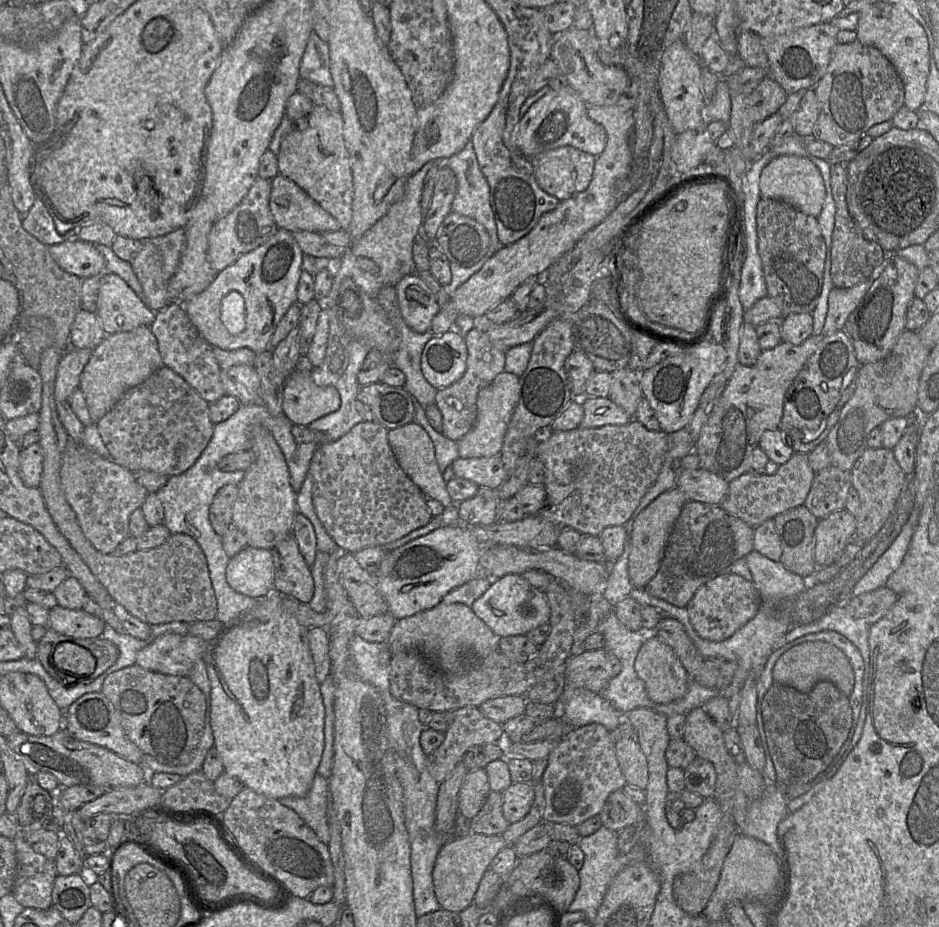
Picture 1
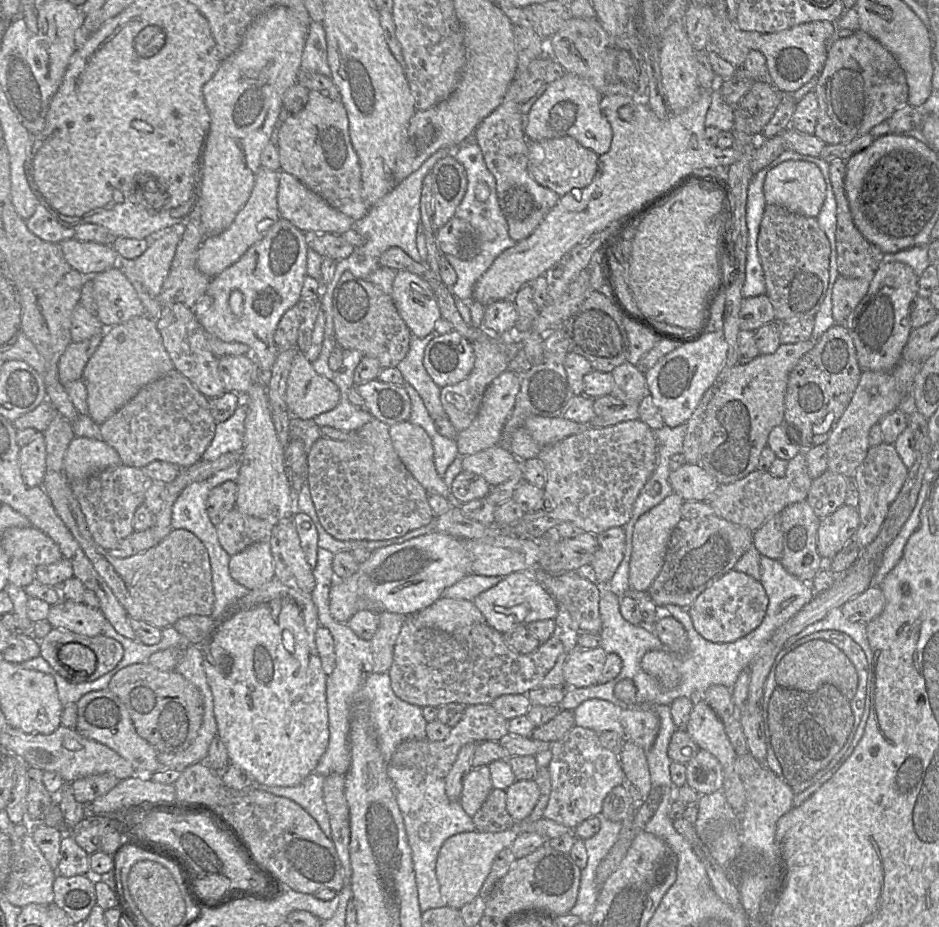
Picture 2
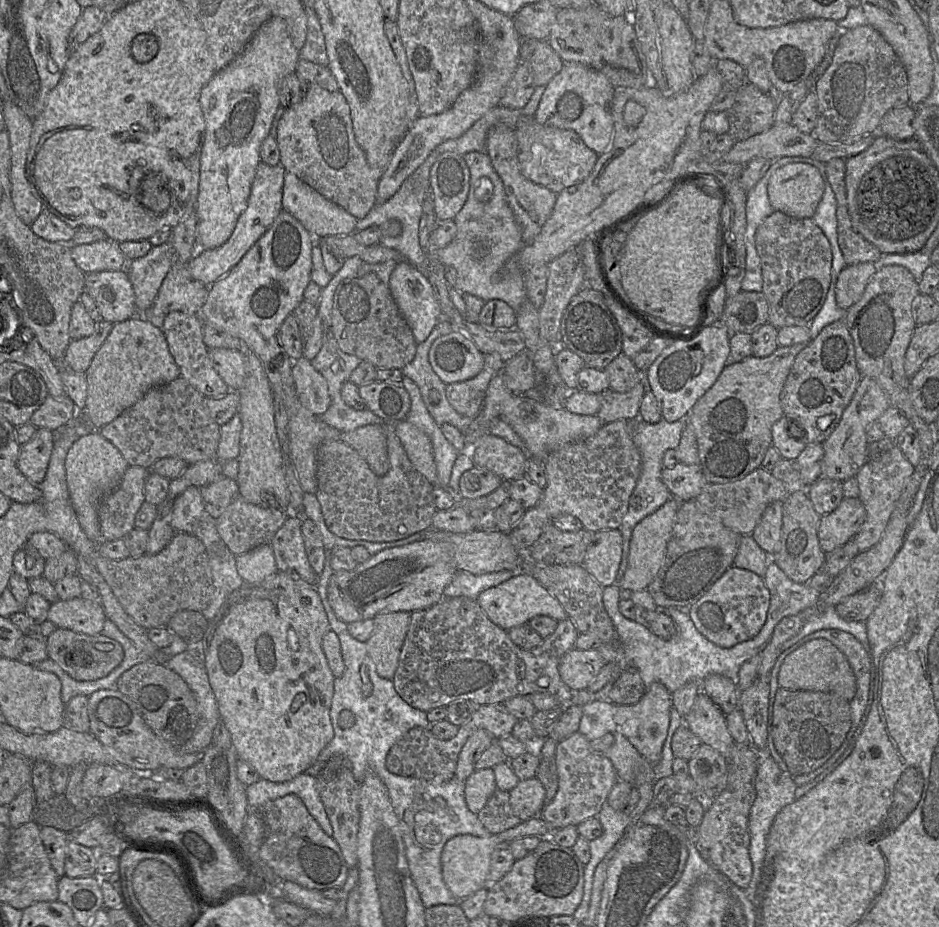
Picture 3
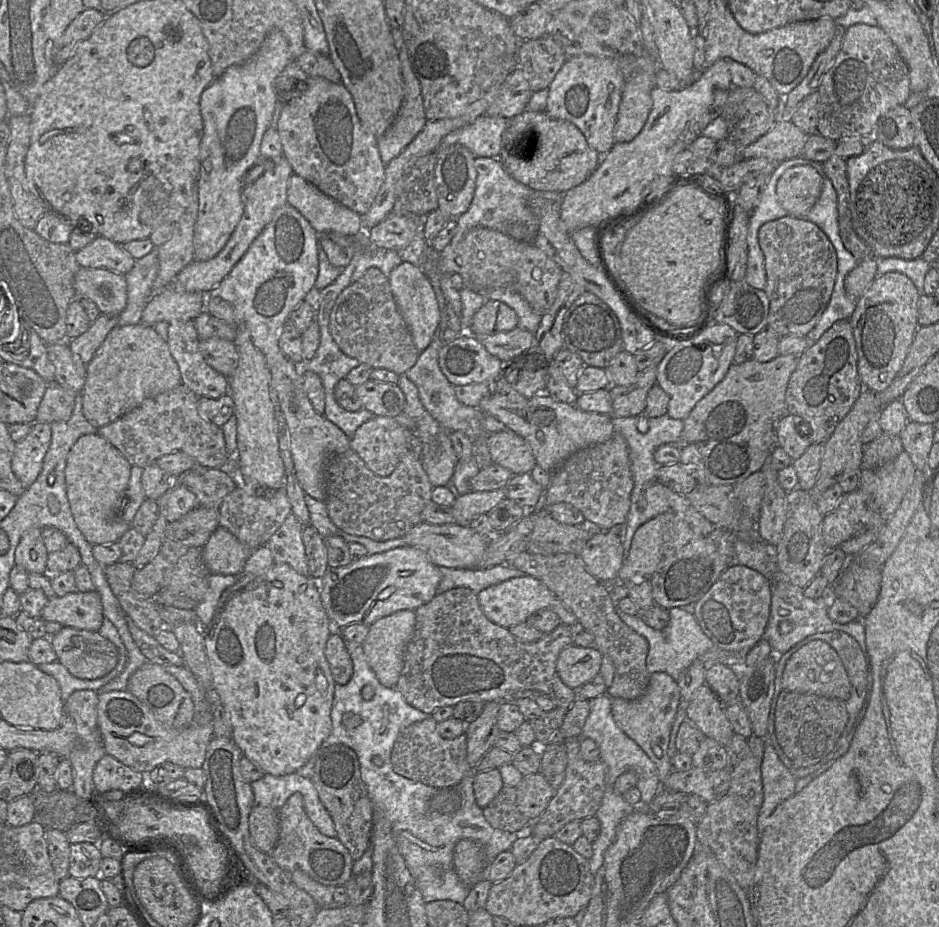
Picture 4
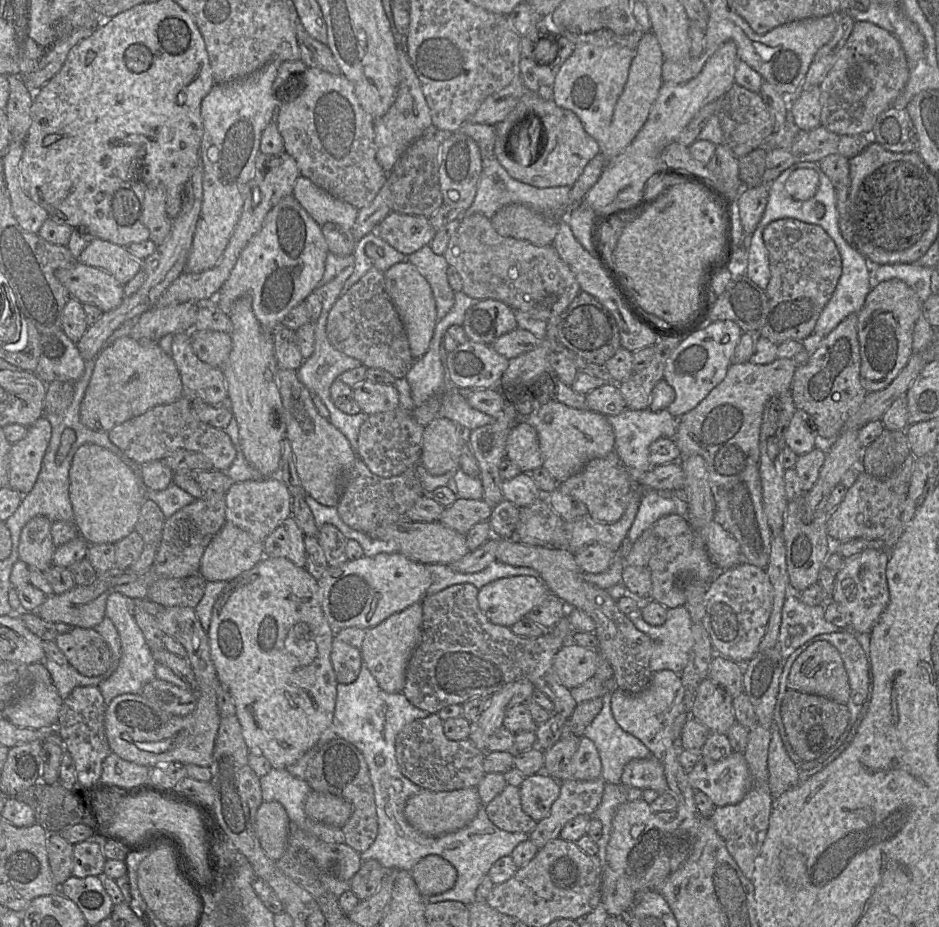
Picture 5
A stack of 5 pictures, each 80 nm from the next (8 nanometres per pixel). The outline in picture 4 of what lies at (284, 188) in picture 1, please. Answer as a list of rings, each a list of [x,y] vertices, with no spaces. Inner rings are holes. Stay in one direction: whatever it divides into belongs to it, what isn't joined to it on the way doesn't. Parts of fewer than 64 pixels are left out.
[[[296,174],[288,179],[287,203],[309,222],[317,234],[337,232],[355,237],[360,232],[360,215]]]

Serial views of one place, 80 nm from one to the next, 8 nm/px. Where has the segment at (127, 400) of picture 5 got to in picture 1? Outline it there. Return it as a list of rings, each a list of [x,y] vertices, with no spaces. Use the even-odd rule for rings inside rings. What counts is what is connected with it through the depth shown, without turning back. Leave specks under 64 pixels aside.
[[[139,326],[128,332],[106,335],[92,350],[80,375],[79,389],[84,395],[92,422],[96,424],[127,390],[142,383],[163,366],[150,326]]]

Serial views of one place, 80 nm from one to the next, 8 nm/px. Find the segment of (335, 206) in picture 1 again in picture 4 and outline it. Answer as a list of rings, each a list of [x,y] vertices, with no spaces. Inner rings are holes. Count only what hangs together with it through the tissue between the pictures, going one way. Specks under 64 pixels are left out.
[[[308,76],[306,89],[302,95],[283,104],[277,132],[282,145],[282,155],[291,165],[293,174],[302,177],[322,193],[358,215],[365,214],[384,181],[385,165],[379,155],[378,139],[363,128],[349,91],[342,83]]]

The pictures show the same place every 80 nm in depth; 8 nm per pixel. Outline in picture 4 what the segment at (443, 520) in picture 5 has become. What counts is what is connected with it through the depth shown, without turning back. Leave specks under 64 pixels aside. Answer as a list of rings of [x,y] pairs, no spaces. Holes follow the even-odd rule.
[[[500,488],[492,491],[470,492],[455,498],[451,506],[454,523],[469,526],[481,514],[488,514],[498,503],[506,498],[506,491]]]

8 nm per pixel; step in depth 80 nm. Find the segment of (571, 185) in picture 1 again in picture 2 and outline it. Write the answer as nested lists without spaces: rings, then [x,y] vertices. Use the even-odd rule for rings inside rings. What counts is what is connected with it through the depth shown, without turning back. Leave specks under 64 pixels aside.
[[[571,136],[528,141],[528,171],[540,185],[547,187],[559,196],[572,189],[588,186],[597,171],[599,155],[582,146]]]

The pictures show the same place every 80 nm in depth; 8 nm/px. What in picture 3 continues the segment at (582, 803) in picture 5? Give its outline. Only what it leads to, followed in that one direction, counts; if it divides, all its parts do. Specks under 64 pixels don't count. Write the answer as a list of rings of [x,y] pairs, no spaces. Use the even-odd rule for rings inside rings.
[[[579,731],[557,743],[554,758],[558,772],[558,790],[540,815],[558,830],[569,825],[577,826],[596,816],[618,779],[612,761],[604,753],[593,751],[590,741]]]

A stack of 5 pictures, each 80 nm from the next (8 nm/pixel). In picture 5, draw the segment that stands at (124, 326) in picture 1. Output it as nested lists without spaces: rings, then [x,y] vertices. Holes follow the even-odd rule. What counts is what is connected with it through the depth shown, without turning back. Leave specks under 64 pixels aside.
[[[75,262],[70,268],[57,269],[55,276],[71,298],[95,305],[103,312],[115,309],[123,301],[123,285],[98,267]]]

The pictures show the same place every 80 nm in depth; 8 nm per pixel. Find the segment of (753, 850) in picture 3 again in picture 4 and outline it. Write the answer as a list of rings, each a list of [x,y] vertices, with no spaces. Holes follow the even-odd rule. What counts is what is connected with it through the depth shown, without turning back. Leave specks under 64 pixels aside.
[[[764,738],[764,739],[765,739],[765,749],[764,749],[764,757],[761,766],[762,784],[763,784],[763,803],[759,811],[758,821],[757,821],[759,842],[760,842],[761,834],[768,826],[769,817],[780,803],[782,803],[784,800],[786,800],[787,798],[795,794],[796,792],[795,786],[797,782],[797,779],[793,775],[792,771],[788,769],[780,760],[778,754],[775,751],[774,746],[771,744],[768,738]]]

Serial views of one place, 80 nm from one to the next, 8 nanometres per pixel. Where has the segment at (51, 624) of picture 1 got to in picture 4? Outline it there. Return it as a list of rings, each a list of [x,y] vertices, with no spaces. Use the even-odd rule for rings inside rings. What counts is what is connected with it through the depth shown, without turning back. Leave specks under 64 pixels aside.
[[[96,590],[75,591],[62,597],[56,595],[48,599],[41,618],[64,627],[98,631],[104,619],[101,597]]]

